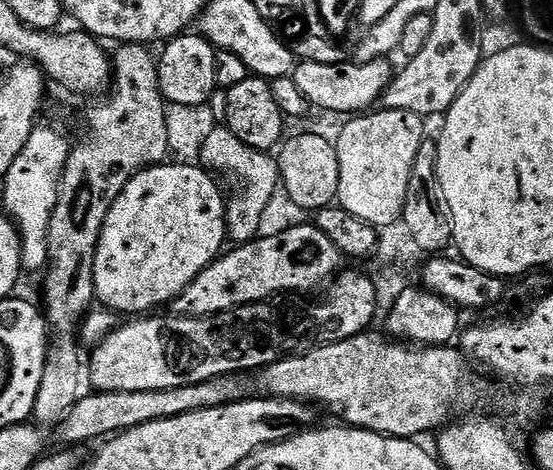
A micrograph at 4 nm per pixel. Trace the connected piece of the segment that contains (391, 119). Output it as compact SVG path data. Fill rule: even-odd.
M371 110L356 115L337 139L339 190L337 200L349 214L374 226L378 220L396 223L413 187L411 171L423 144L424 117L412 112Z

